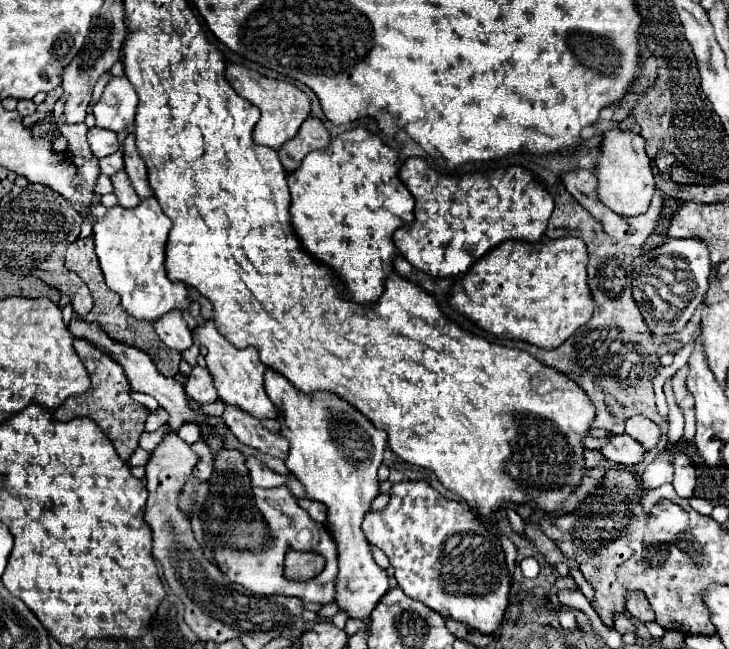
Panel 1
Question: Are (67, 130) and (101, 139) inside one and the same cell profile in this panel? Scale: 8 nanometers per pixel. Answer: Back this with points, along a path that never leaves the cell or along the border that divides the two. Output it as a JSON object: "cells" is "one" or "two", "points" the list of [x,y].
{"cells":"two","points":[[89,128],[87,132],[87,140],[90,149],[92,150],[92,153],[94,153],[95,157]]}

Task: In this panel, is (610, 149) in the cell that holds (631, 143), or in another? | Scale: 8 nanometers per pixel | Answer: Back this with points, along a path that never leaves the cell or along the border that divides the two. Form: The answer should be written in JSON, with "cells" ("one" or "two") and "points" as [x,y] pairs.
{"cells":"one","points":[[621,148]]}

